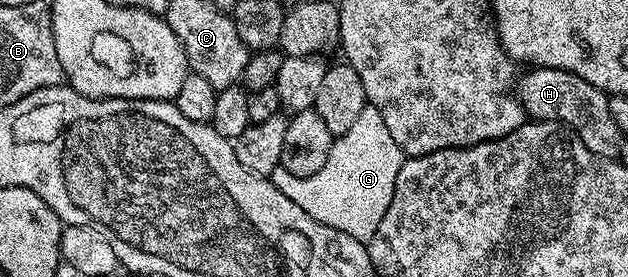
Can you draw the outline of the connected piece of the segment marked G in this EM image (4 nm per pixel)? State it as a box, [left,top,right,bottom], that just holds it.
[268,106,403,242]

